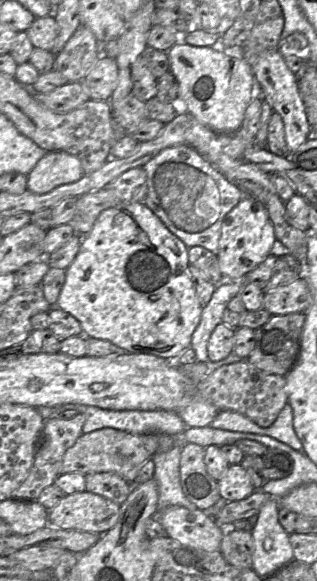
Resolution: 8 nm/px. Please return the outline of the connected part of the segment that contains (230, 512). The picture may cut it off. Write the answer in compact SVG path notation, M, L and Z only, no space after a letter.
M254 491L242 500L228 502L216 515L214 520L225 530L229 530L232 523L238 520L249 519L257 515L262 505L271 496L263 491Z

